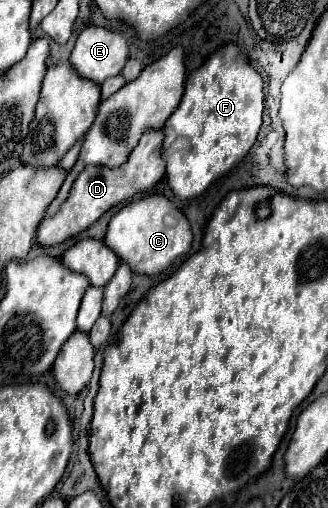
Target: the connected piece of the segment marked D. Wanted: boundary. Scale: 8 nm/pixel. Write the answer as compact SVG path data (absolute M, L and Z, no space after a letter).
M162 129L146 131L140 137L138 145L128 155L128 159L118 169L86 167L86 171L82 171L78 175L78 179L74 181L72 191L70 191L68 199L60 205L58 213L40 223L38 233L36 233L36 241L42 245L58 245L58 243L78 235L80 231L88 229L108 209L130 199L138 191L144 191L144 189L150 189L152 185L156 185L165 176L165 163L162 161L162 141L164 141Z

